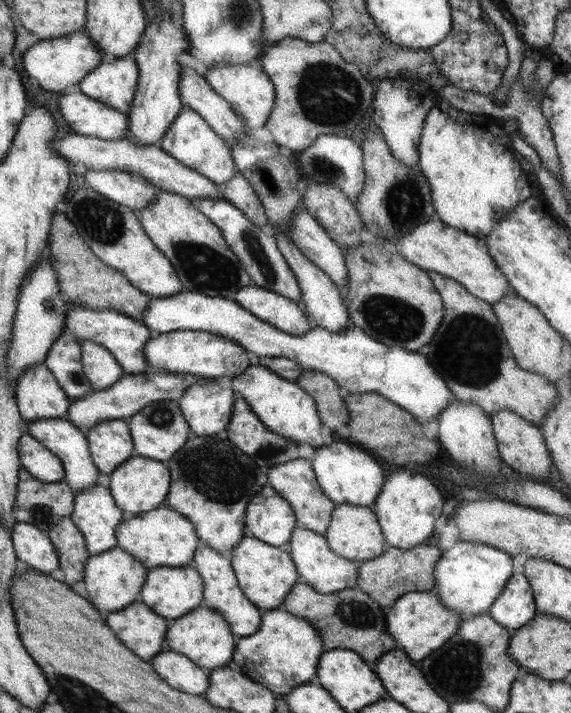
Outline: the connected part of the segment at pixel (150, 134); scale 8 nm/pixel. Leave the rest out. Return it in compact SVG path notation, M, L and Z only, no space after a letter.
M160 13L162 18L156 18L148 23L146 38L140 43L140 48L133 54L139 67L139 82L127 112L130 117L131 142L144 146L156 144L167 134L167 130L175 122L184 108L180 95L180 80L182 80L182 65L178 63L178 55L191 48L190 38L187 38L184 26L176 26L174 15Z

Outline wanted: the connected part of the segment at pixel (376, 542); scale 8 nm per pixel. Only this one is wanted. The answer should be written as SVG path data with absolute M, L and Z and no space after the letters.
M351 504L337 505L331 516L331 522L328 525L327 537L331 549L336 554L352 561L371 561L386 552L385 535L382 526L379 525L378 517L372 507L356 506Z

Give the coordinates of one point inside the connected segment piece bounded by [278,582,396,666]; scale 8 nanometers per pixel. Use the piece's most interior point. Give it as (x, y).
(351, 619)

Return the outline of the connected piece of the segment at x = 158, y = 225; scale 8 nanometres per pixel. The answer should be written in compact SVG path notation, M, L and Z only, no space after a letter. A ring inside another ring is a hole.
M160 190L156 200L137 214L152 243L174 266L182 282L182 292L196 290L202 295L218 292L214 294L216 297L234 300L241 289L253 286L247 270L228 246L219 227L200 212L188 197Z

